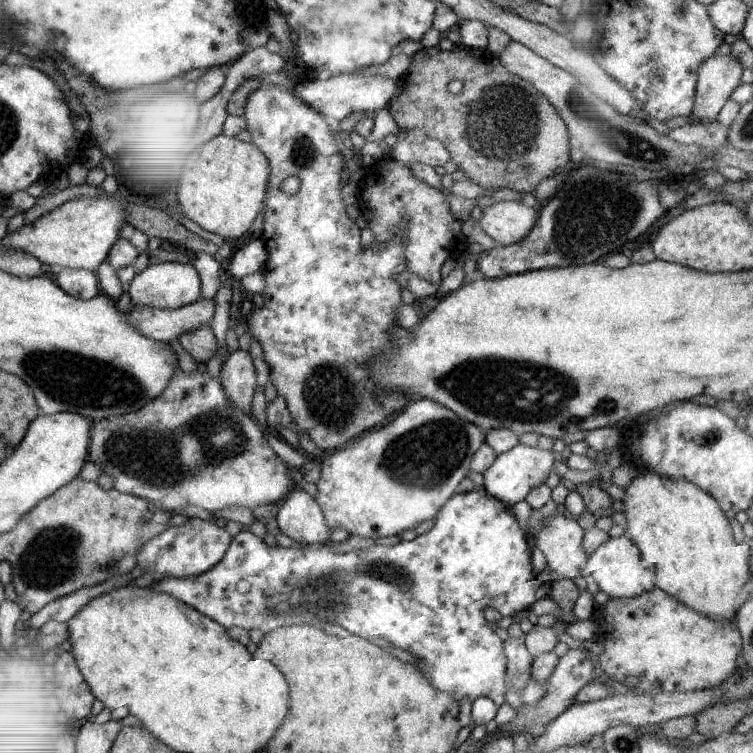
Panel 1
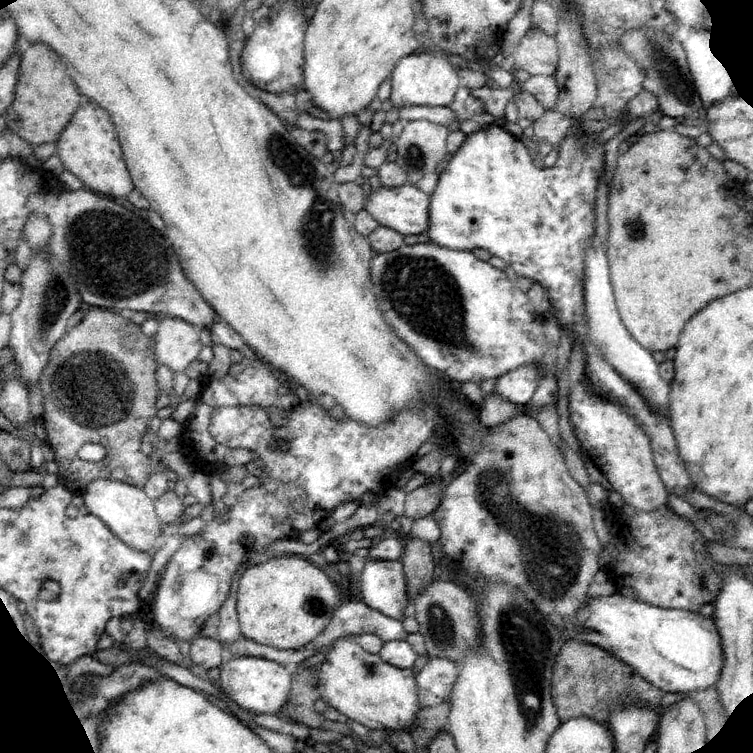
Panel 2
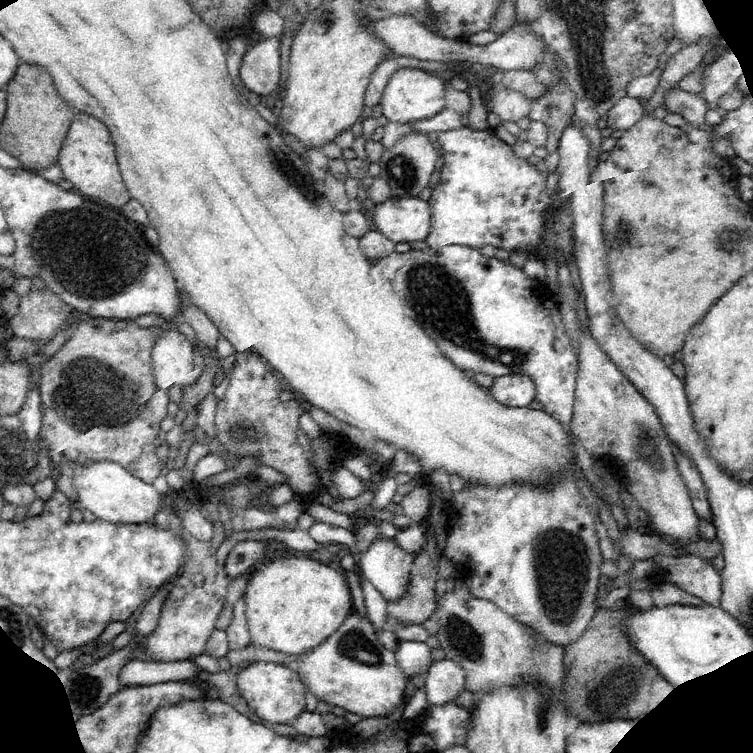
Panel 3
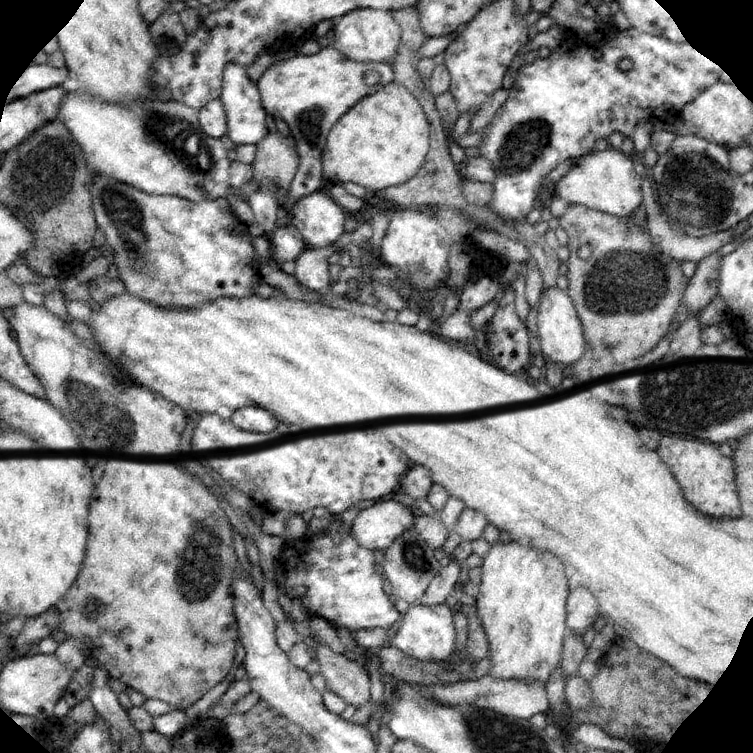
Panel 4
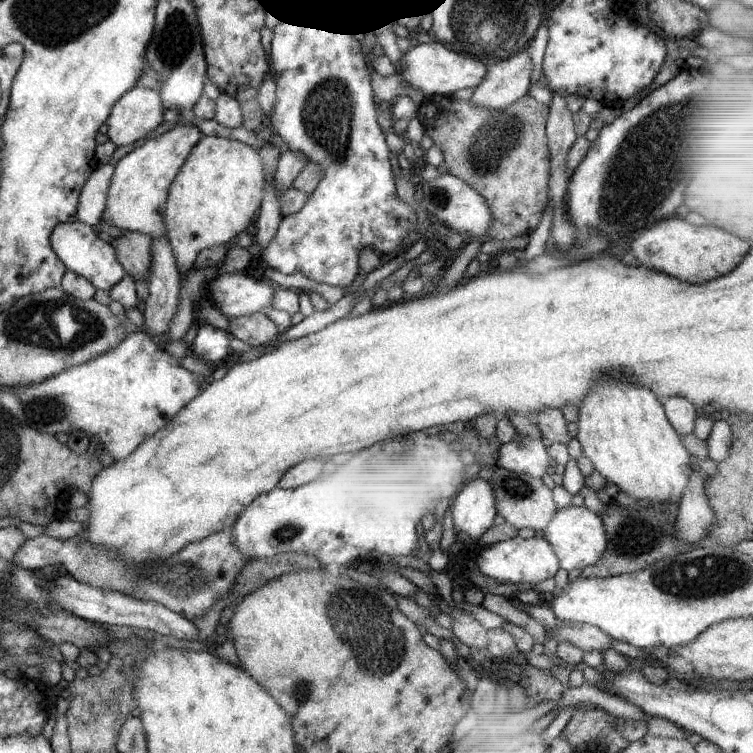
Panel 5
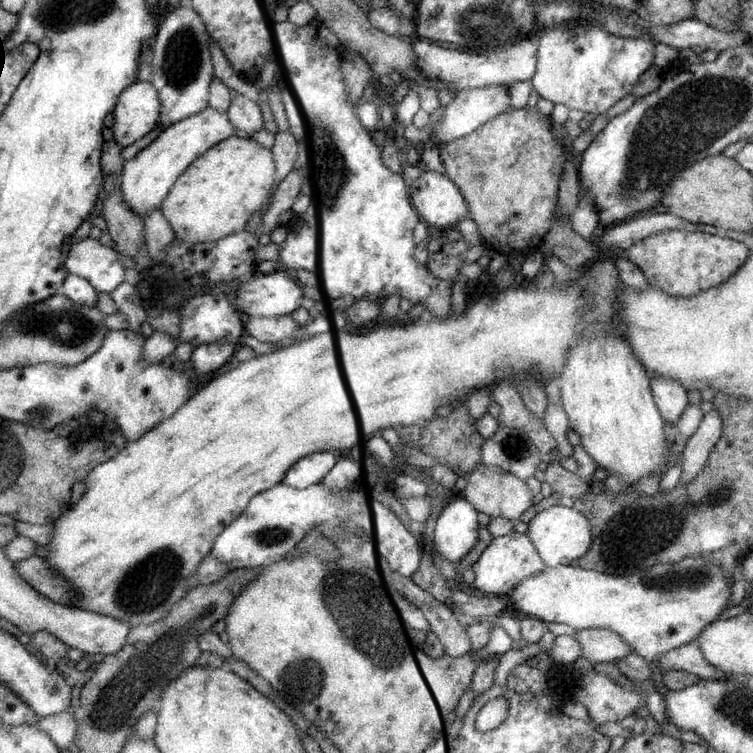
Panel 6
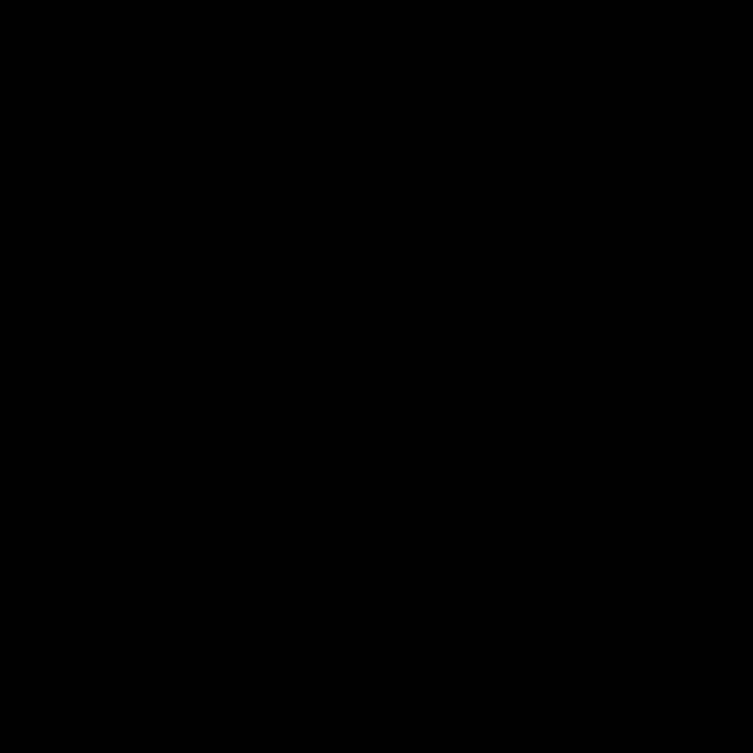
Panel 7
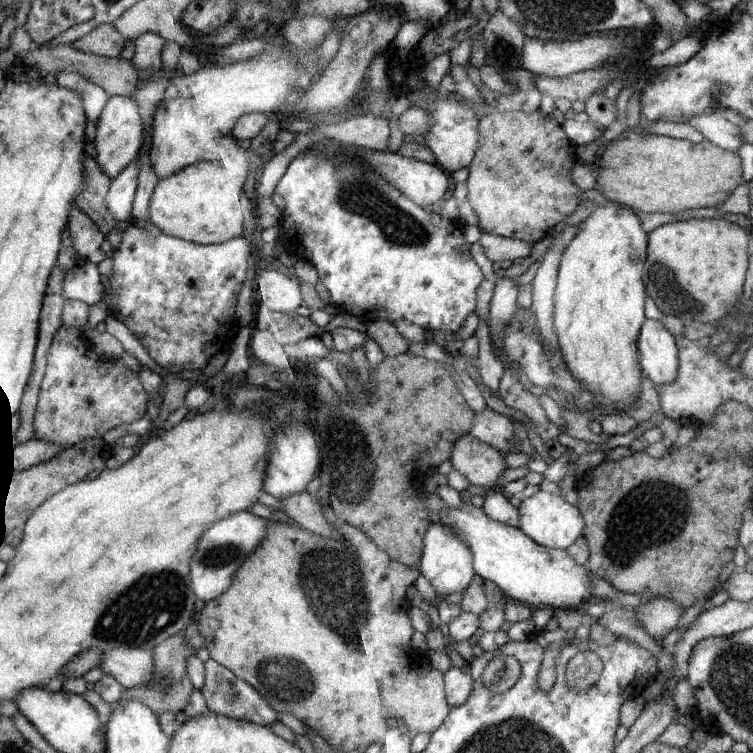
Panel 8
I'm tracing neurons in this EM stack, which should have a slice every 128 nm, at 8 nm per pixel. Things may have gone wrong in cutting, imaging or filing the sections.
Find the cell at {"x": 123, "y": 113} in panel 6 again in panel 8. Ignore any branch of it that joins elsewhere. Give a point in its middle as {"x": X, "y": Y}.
{"x": 120, "y": 132}

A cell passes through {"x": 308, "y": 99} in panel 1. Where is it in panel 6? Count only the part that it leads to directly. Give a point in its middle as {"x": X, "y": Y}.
{"x": 463, "y": 71}

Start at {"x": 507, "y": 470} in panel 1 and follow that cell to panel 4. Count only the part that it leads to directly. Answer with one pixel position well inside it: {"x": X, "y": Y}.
{"x": 377, "y": 528}

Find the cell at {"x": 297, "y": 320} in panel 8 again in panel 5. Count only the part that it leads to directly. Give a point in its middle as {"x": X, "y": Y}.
{"x": 256, "y": 330}

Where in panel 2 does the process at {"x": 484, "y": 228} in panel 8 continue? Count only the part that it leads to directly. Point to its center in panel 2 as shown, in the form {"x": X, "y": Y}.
{"x": 99, "y": 384}

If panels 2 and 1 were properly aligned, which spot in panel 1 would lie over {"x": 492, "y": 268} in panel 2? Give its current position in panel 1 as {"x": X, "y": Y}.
{"x": 408, "y": 532}

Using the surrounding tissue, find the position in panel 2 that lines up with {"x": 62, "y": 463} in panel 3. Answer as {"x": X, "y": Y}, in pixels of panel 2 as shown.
{"x": 55, "y": 464}

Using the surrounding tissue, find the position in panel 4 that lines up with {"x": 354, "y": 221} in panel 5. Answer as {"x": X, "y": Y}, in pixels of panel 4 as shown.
{"x": 463, "y": 256}

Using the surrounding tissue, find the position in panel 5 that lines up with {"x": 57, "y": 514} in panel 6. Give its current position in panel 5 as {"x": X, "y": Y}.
{"x": 51, "y": 516}

